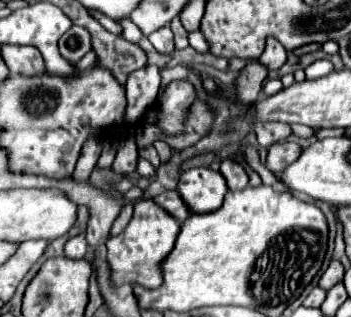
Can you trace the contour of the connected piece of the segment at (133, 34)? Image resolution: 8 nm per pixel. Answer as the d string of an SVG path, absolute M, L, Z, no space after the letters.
M121 18L121 20L117 20L117 24L121 24L121 28L123 28L121 36L123 36L125 40L129 40L129 42L137 42L137 40L143 36L141 30L135 28L135 24L133 24L129 18Z

